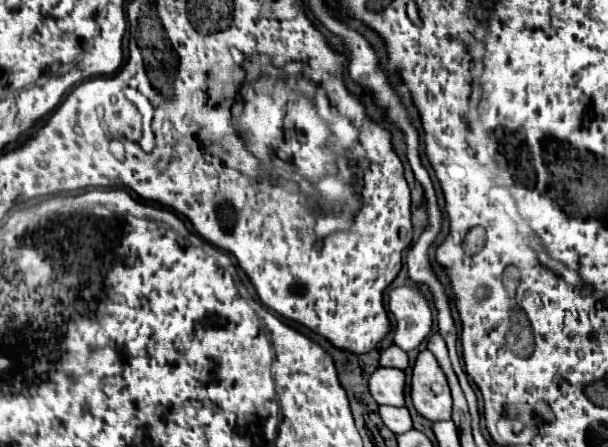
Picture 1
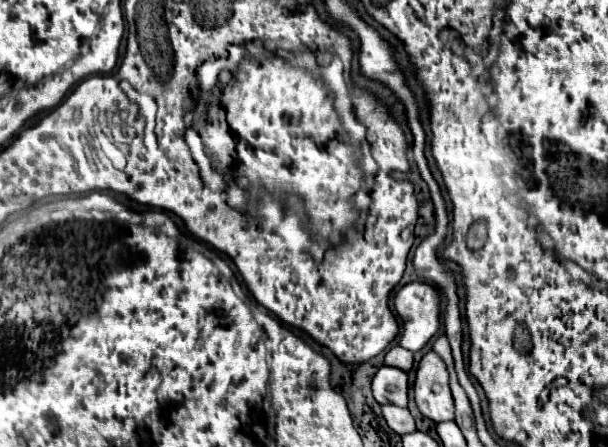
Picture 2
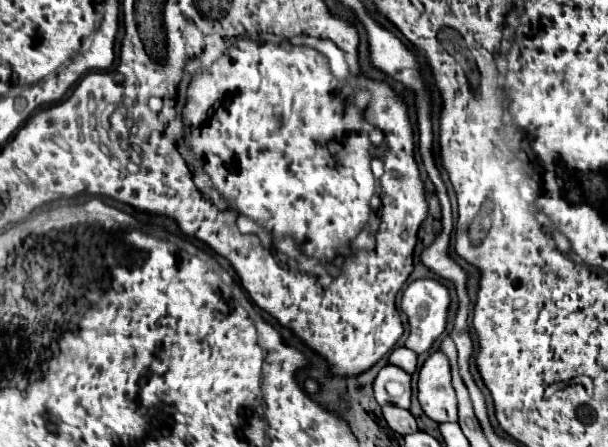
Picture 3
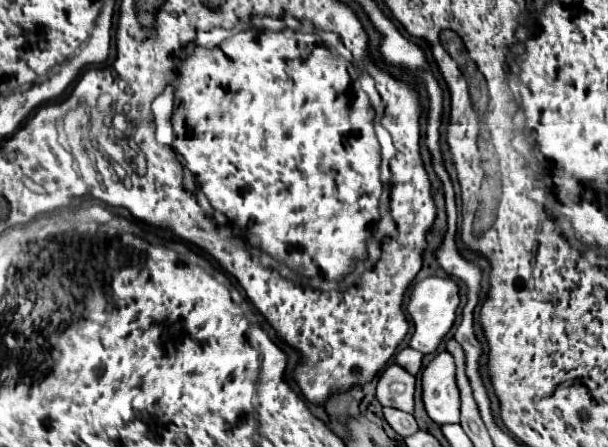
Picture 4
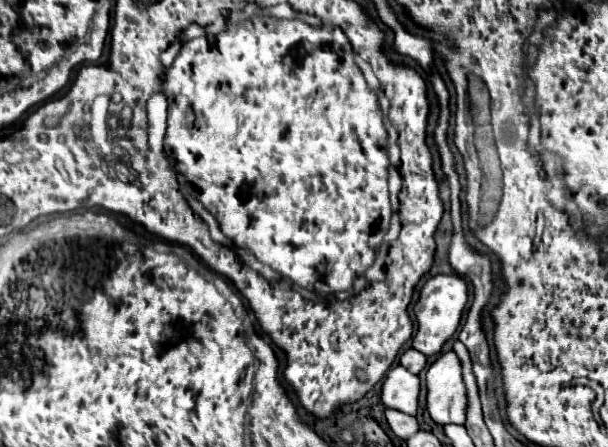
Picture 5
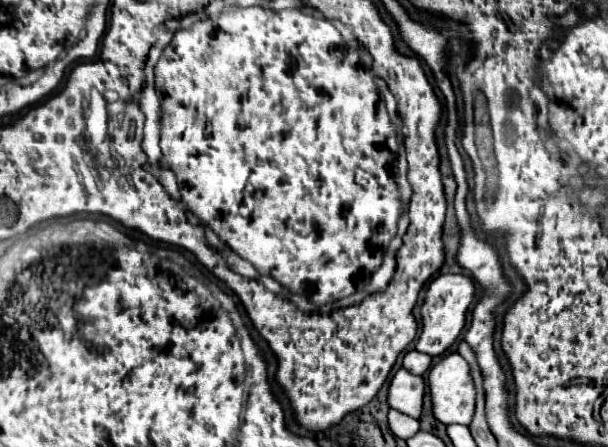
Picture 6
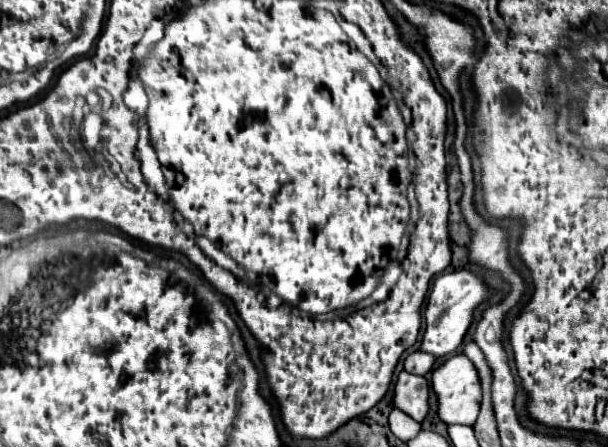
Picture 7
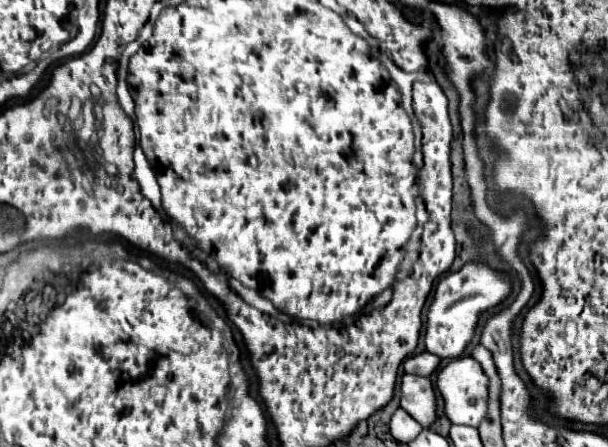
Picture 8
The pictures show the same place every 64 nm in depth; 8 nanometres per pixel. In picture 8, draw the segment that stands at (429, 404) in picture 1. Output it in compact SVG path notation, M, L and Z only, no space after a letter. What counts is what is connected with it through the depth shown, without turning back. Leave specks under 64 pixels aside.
M460 356L450 360L436 376L436 386L444 398L444 414L452 424L478 426L482 416L486 416L486 400L488 400L488 380L482 368L470 356Z

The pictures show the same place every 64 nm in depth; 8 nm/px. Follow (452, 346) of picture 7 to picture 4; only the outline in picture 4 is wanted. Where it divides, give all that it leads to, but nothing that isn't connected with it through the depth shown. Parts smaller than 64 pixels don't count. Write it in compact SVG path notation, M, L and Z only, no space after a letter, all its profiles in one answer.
M426 278L422 282L416 282L412 286L412 294L408 300L408 314L414 322L414 334L410 338L410 348L422 352L422 354L430 354L438 348L438 344L442 342L442 338L446 336L446 332L452 328L454 324L454 316L456 316L456 308L460 304L460 294L458 294L458 286L452 278Z

